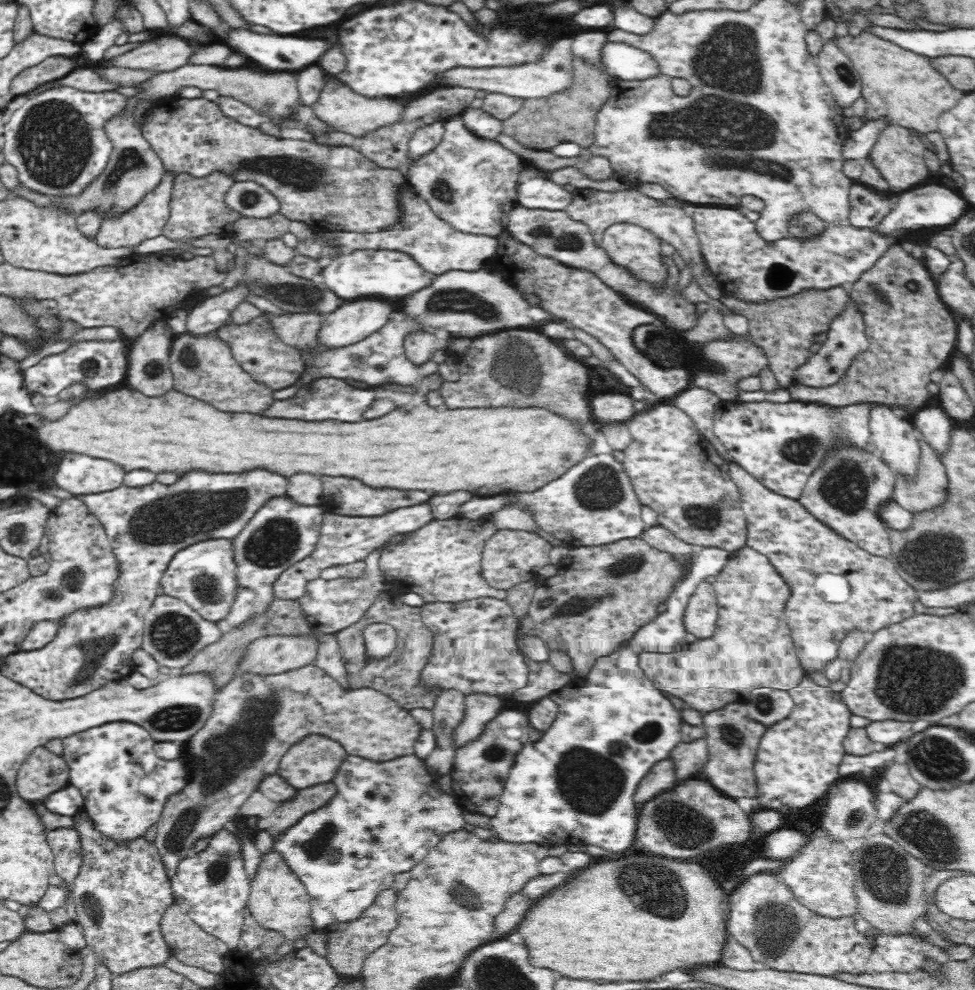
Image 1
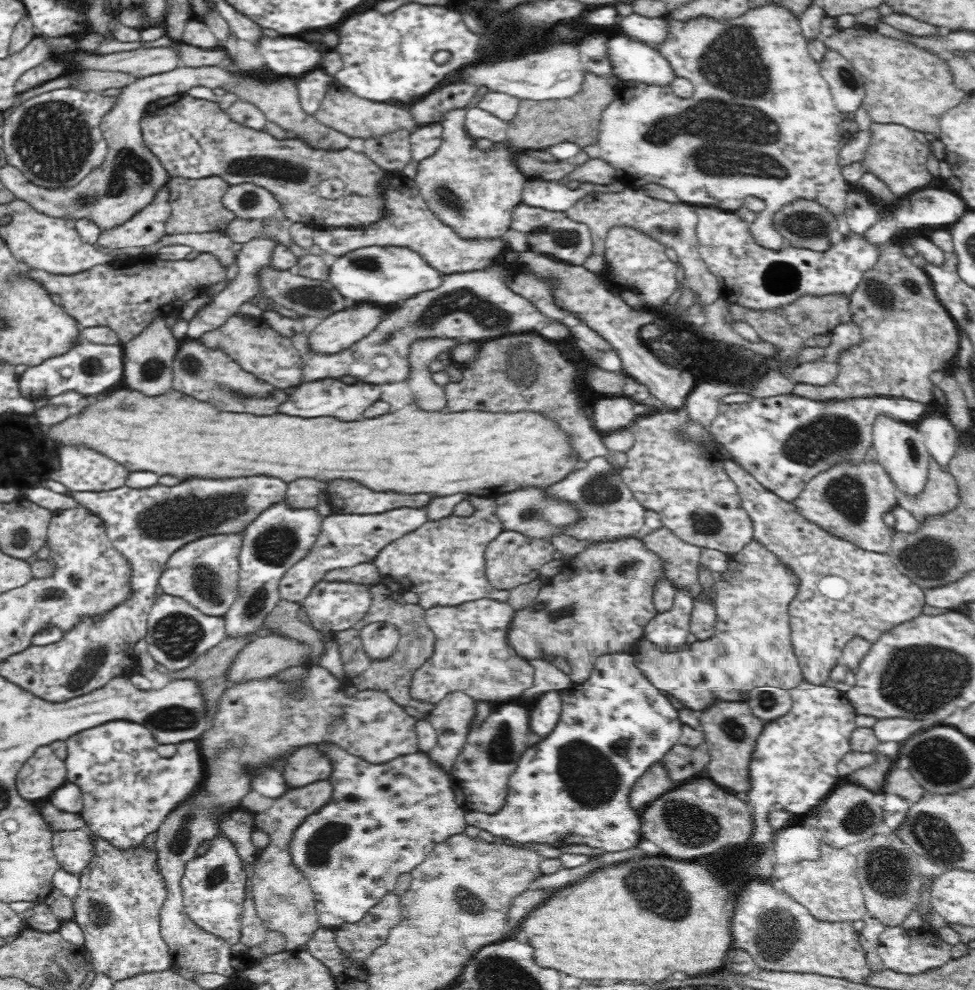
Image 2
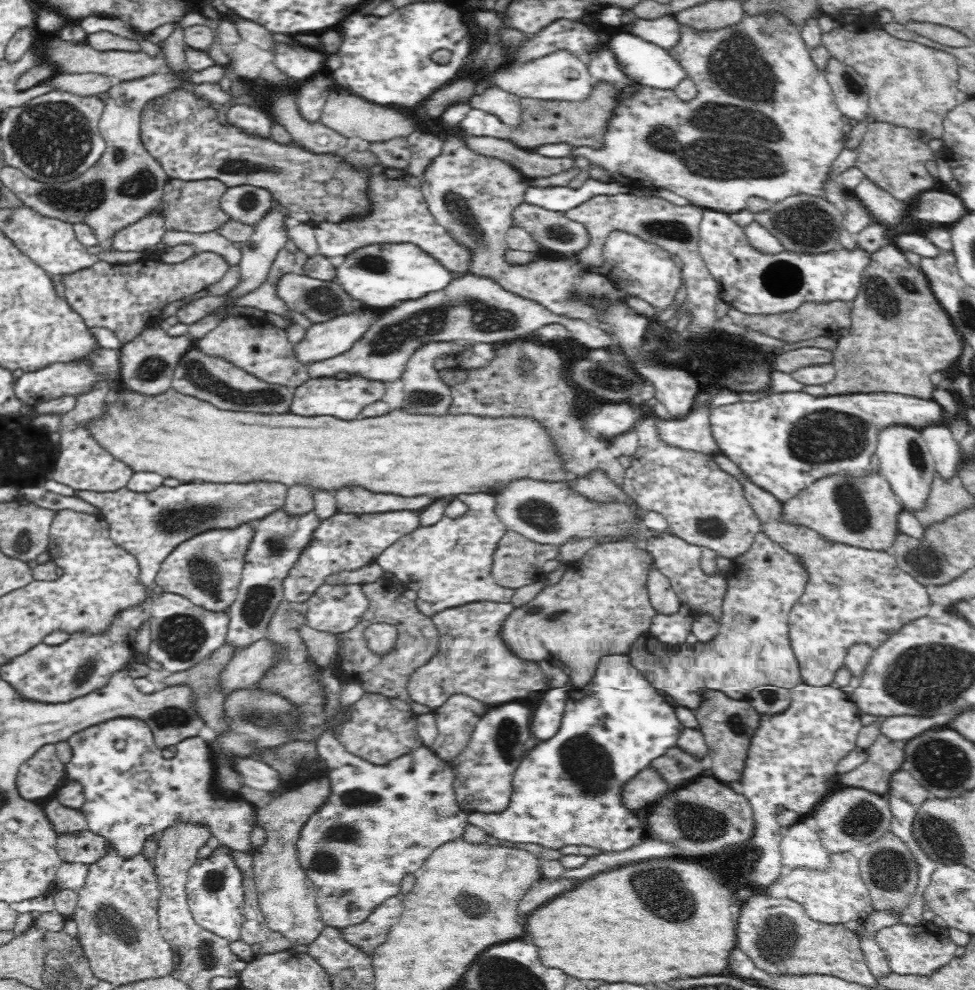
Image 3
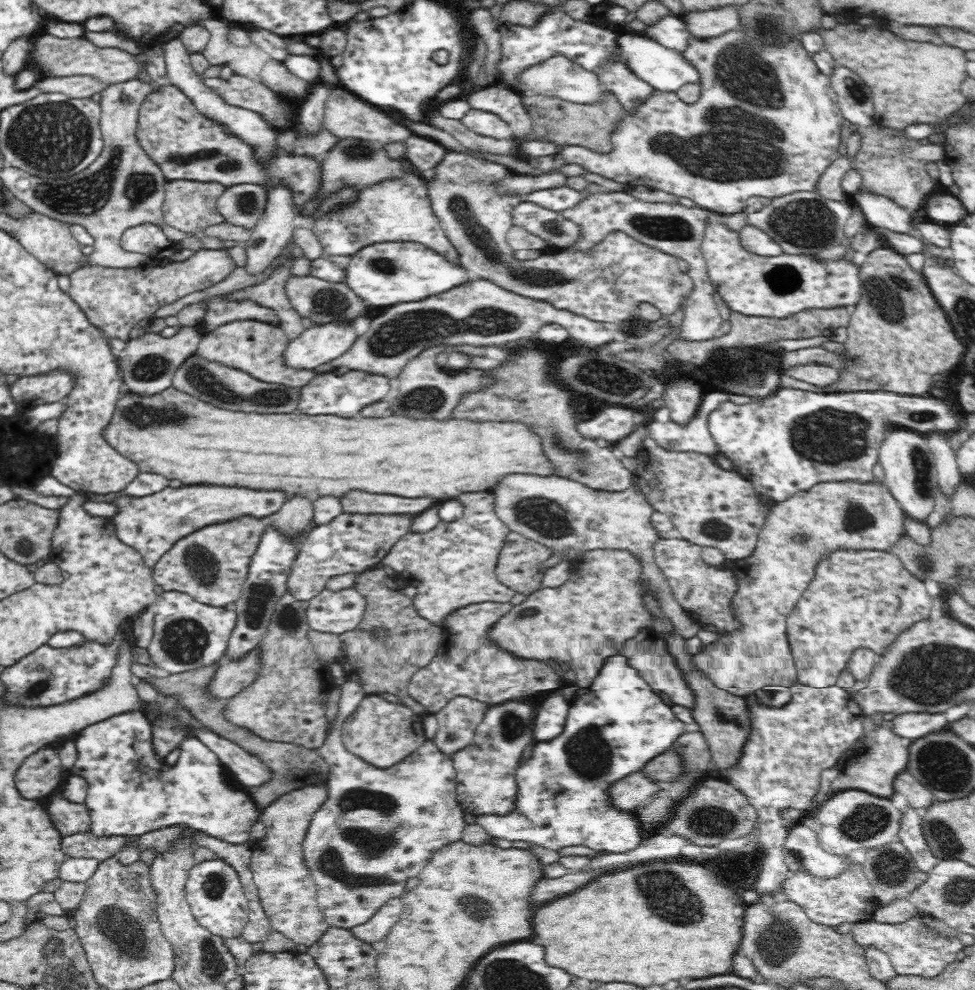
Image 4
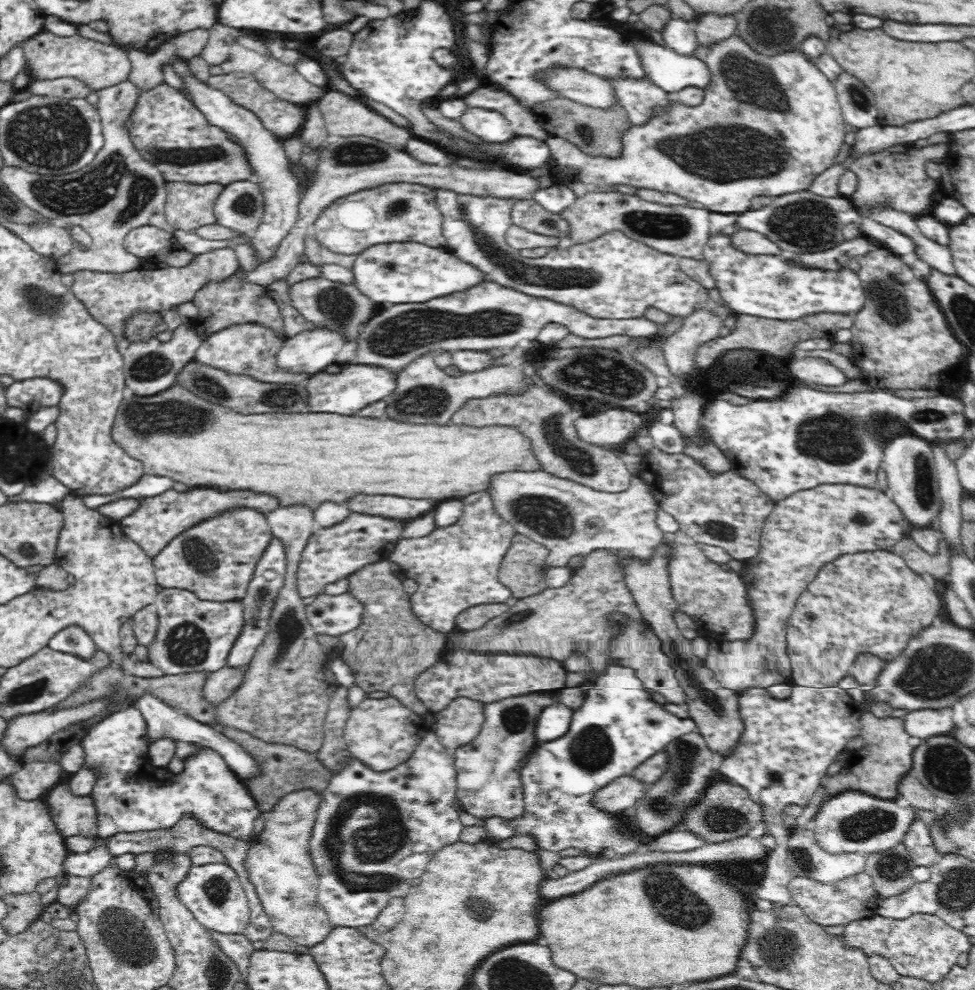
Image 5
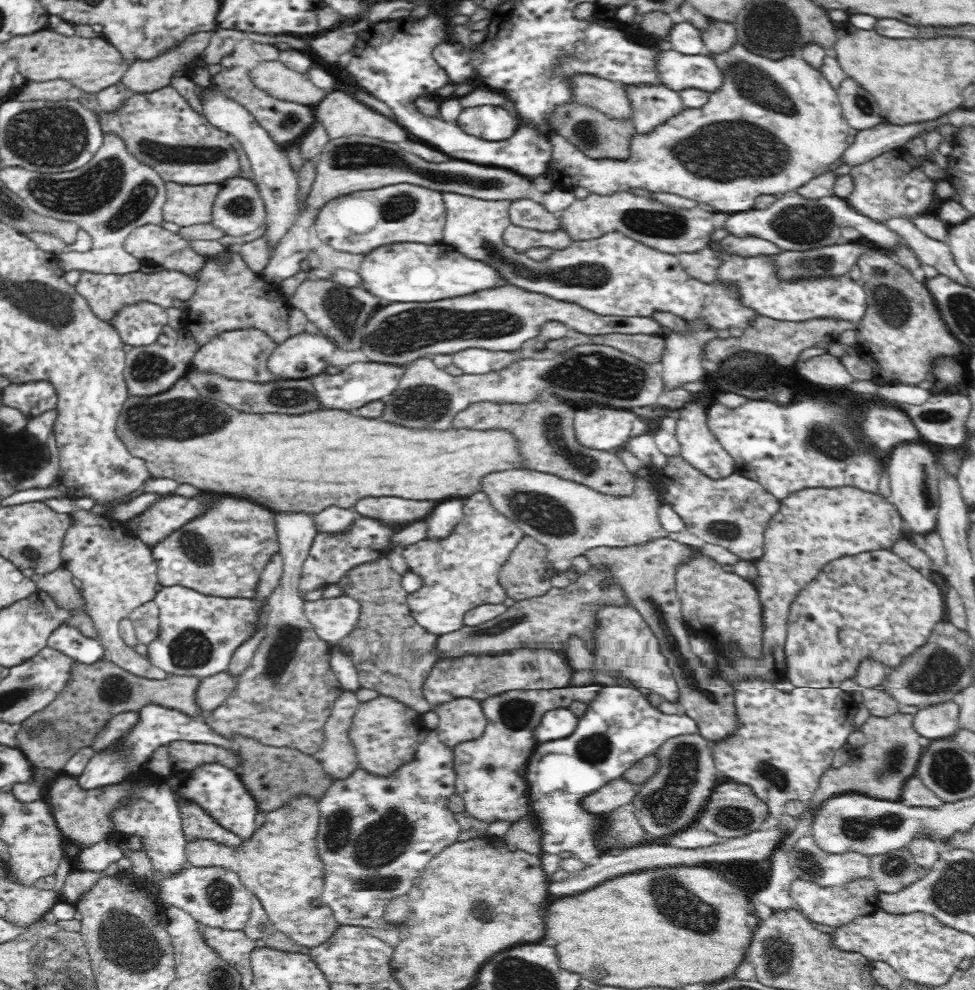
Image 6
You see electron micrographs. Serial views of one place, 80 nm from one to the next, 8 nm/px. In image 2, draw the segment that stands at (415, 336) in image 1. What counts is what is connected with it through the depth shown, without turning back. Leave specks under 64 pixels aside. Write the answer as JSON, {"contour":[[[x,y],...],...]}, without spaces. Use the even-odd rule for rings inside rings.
{"contour":[[[426,337],[410,345],[410,375],[405,382],[414,394],[412,402],[416,402],[422,410],[446,411],[445,389],[433,380],[434,373],[430,365],[440,353],[451,352],[456,344],[460,342],[442,337]]]}

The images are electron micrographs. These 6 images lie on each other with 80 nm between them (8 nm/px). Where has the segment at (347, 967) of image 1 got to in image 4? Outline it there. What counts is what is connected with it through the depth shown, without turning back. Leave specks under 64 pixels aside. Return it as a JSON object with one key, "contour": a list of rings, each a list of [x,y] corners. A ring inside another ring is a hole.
{"contour":[[[401,898],[391,899],[382,906],[374,916],[364,924],[351,928],[351,934],[364,943],[375,944],[384,939],[393,926],[400,920],[404,910],[404,902]]]}

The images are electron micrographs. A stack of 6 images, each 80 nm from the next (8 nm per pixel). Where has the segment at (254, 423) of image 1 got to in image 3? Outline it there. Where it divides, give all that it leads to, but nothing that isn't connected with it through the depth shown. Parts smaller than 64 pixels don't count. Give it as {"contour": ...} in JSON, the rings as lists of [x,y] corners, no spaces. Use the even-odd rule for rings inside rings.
{"contour":[[[170,388],[162,396],[144,396],[133,391],[123,391],[116,394],[114,402],[108,406],[108,412],[102,420],[90,424],[90,434],[94,440],[108,450],[116,460],[126,462],[133,472],[158,472],[164,478],[176,478],[182,484],[190,484],[190,480],[200,480],[195,483],[205,483],[204,480],[214,480],[212,484],[228,484],[230,480],[278,480],[280,484],[298,484],[298,480],[306,480],[306,484],[314,484],[312,492],[338,488],[338,484],[358,484],[362,488],[370,488],[372,492],[394,492],[398,496],[458,496],[458,494],[476,494],[476,492],[488,492],[494,494],[502,490],[510,480],[516,478],[534,478],[534,480],[572,480],[570,473],[566,473],[562,460],[554,452],[552,438],[544,432],[544,428],[532,420],[532,418],[480,418],[470,414],[458,416],[422,416],[422,414],[408,414],[402,410],[394,410],[386,416],[376,418],[362,418],[362,420],[338,420],[334,416],[294,416],[294,414],[278,414],[278,416],[262,416],[262,414],[250,414],[250,412],[226,412],[220,408],[214,408],[212,404],[206,404],[200,399],[187,396]]]}

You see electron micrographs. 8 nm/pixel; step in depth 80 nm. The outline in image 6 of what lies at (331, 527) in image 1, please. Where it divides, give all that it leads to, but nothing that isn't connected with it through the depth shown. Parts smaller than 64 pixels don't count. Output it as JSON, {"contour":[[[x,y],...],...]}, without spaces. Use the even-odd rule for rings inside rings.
{"contour":[[[359,516],[346,533],[317,533],[303,564],[298,594],[304,599],[308,592],[325,585],[335,584],[354,566],[387,556],[388,548],[398,527],[374,519]]]}

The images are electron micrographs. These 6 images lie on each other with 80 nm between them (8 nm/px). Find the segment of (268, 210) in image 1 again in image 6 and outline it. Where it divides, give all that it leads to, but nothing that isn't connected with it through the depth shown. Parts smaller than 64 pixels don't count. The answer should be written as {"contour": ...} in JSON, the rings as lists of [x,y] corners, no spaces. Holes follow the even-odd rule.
{"contour":[[[238,176],[226,179],[220,185],[220,190],[218,190],[213,204],[212,220],[210,223],[222,230],[222,234],[244,236],[250,232],[254,232],[254,230],[266,223],[264,201],[252,181]]]}

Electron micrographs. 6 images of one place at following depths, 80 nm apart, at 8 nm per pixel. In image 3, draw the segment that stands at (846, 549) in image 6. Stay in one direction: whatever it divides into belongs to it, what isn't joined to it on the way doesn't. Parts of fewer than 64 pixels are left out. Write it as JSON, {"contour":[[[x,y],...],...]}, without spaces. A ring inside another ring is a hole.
{"contour":[[[866,472],[866,476],[830,475],[815,480],[814,484],[802,490],[796,497],[782,504],[782,519],[786,523],[804,525],[814,529],[830,543],[844,543],[866,550],[891,551],[892,543],[900,532],[898,515],[903,511],[902,503],[893,492],[886,477],[880,472]],[[760,531],[751,546],[742,556],[731,559],[731,566],[725,572],[729,587],[723,596],[720,633],[716,637],[705,643],[698,641],[693,647],[683,644],[671,649],[662,642],[654,642],[649,632],[646,632],[624,654],[629,660],[629,666],[638,669],[655,689],[664,690],[677,705],[692,710],[698,708],[702,703],[702,691],[706,688],[742,700],[747,698],[750,691],[762,685],[778,685],[778,688],[791,689],[801,683],[796,655],[790,644],[789,620],[791,608],[803,595],[809,575],[799,556],[781,548],[765,532]]]}

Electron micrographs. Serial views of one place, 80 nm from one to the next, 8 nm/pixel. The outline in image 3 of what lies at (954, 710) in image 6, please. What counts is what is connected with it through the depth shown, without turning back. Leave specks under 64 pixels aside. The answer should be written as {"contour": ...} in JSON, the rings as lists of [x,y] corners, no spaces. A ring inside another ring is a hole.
{"contour":[[[902,715],[887,717],[881,723],[881,732],[888,739],[909,741],[923,732],[941,727],[935,716]]]}

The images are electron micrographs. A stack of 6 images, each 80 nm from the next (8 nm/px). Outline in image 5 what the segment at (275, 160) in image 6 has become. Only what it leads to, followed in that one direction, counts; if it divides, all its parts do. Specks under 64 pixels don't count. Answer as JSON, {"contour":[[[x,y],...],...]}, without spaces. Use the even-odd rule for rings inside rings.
{"contour":[[[176,59],[171,66],[184,78],[185,85],[192,94],[195,105],[205,116],[205,119],[211,125],[220,127],[228,134],[233,134],[238,138],[238,144],[244,150],[250,168],[254,170],[256,183],[261,188],[263,196],[264,214],[259,228],[251,234],[250,243],[254,244],[253,247],[259,256],[259,262],[264,263],[276,252],[280,242],[288,236],[290,229],[296,225],[295,222],[299,216],[299,202],[304,196],[302,188],[299,188],[297,180],[289,171],[289,162],[287,162],[288,158],[282,140],[264,128],[262,121],[253,111],[236,104],[232,99],[227,98],[222,91],[194,78],[186,61]]]}

